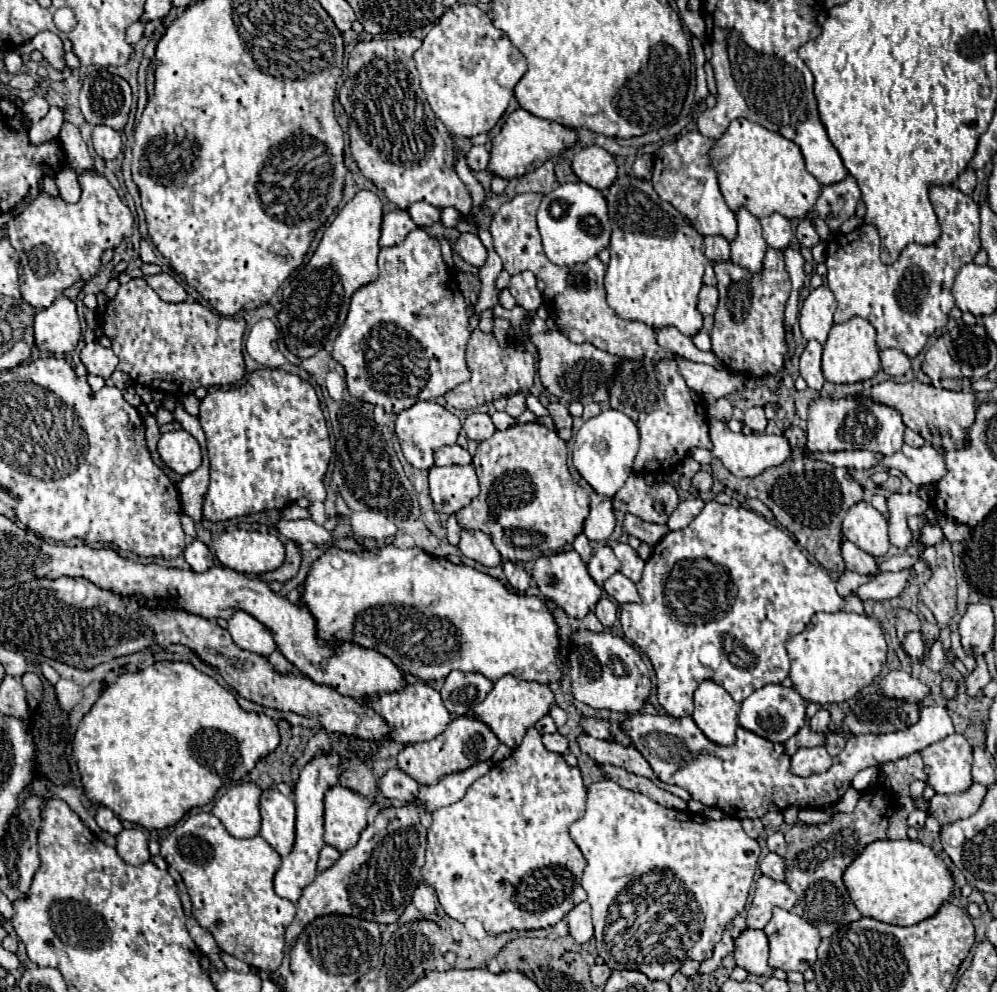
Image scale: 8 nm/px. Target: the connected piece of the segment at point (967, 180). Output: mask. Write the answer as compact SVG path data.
M965 169L965 171L959 175L959 179L957 179L957 187L959 187L963 193L971 195L973 189L975 189L975 171L973 171L973 169Z

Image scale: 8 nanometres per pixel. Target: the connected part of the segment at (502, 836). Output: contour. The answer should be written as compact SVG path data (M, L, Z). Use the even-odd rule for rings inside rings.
M529 727L521 745L503 761L495 763L493 769L477 779L465 793L465 797L453 805L447 805L447 807L441 807L441 809L435 809L433 811L433 825L429 827L427 831L427 855L425 855L425 867L423 867L423 881L435 889L437 897L439 897L439 903L441 907L445 909L445 913L459 921L459 923L465 923L467 919L475 917L483 923L485 931L493 937L501 935L501 933L511 933L511 931L529 931L529 929L545 929L545 927L551 927L555 923L559 923L575 905L583 903L587 899L587 893L585 889L581 887L581 875L587 867L587 859L583 857L583 853L579 851L579 847L575 845L575 841L569 837L569 825L573 821L577 821L581 817L581 813L585 811L585 799L587 799L587 789L583 785L583 777L581 777L581 771L577 767L571 767L567 765L567 761L563 759L563 755L559 753L551 753L543 747L543 741L541 741L541 733L535 729L535 727Z

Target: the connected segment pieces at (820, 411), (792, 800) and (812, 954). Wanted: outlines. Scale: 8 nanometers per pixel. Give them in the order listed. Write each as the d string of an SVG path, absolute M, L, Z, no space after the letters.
M865 395L849 397L819 397L809 405L807 441L809 451L843 451L843 449L869 449L877 453L895 453L903 445L901 413L889 405L877 403Z
M927 705L921 709L919 721L915 725L883 735L851 735L845 749L837 757L833 757L833 765L825 773L797 777L789 771L789 757L785 755L783 745L771 743L743 727L737 729L737 741L729 747L713 745L691 717L675 719L671 715L655 717L639 713L627 717L621 727L631 745L647 759L647 763L663 783L679 785L687 789L695 801L701 801L707 807L721 809L727 817L737 819L757 819L771 809L783 811L791 805L811 805L811 809L827 809L843 797L843 793L851 785L851 779L861 769L907 757L939 739L945 739L955 731L945 705Z
M775 907L771 921L767 923L767 927L763 931L769 937L769 947L771 947L771 951L769 951L769 963L775 969L783 969L787 973L789 971L805 973L817 961L817 947L821 943L821 937L817 933L817 927L811 925L811 923L807 923L805 919L801 919L793 911L785 911L785 909Z

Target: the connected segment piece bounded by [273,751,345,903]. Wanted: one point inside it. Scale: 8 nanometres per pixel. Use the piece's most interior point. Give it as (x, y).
(299, 868)

